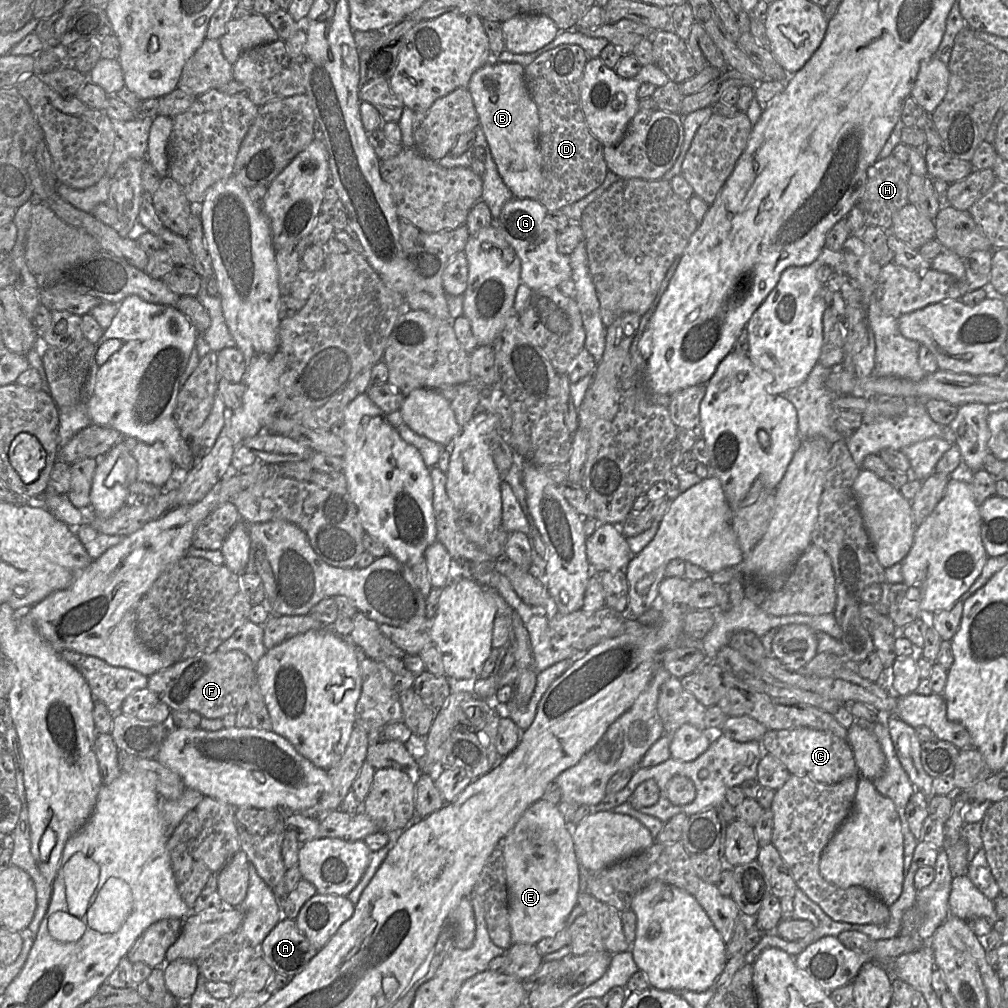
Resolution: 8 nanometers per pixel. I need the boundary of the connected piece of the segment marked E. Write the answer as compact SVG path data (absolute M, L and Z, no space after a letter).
M544 799L530 805L522 814L515 826L510 830L503 840L503 856L504 869L506 874L506 882L509 892L509 923L511 930L511 938L513 944L530 944L536 945L543 938L553 937L566 926L566 920L573 908L578 904L579 895L579 862L577 860L574 843L572 838L572 830L564 821L558 805L554 805Z

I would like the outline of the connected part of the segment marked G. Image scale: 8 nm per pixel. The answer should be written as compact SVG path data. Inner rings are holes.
M513 197L503 206L494 224L519 257L521 282L531 290L558 288L562 282L572 279L569 255L559 252L558 232L549 222L546 208L537 199Z

